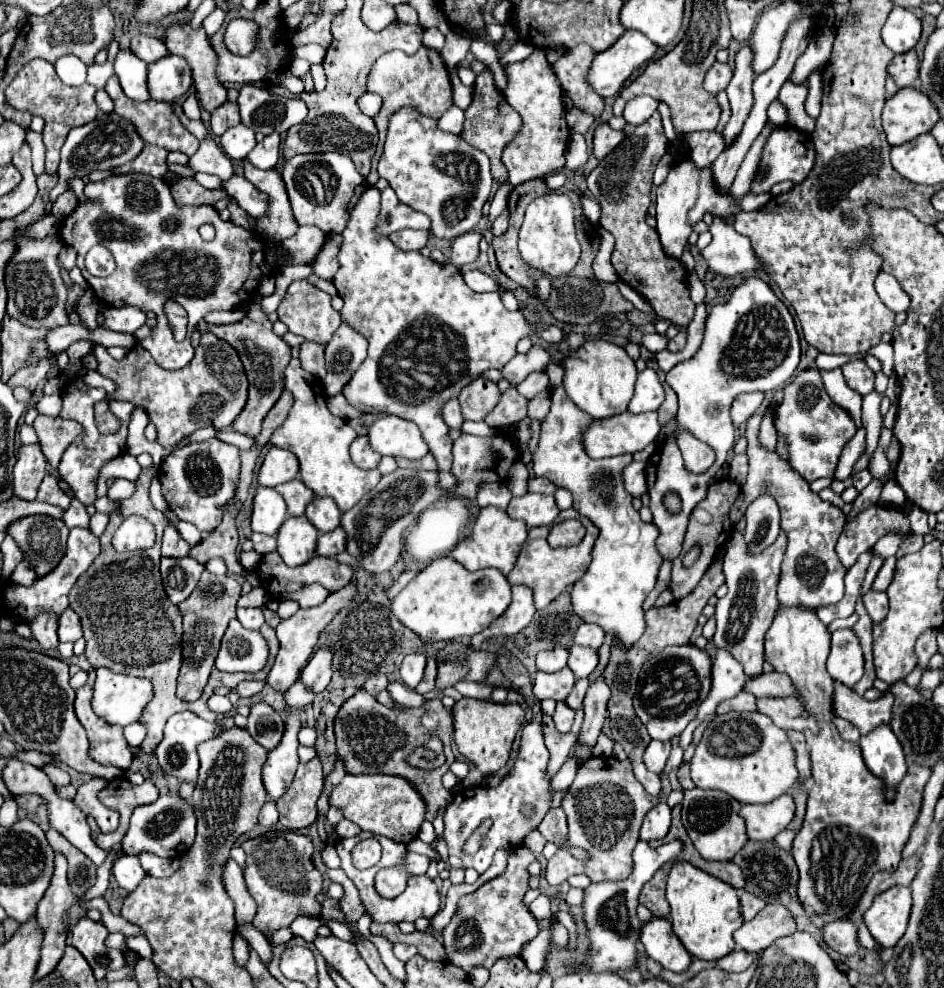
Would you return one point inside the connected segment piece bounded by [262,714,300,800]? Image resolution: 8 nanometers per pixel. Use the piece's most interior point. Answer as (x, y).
(279, 770)

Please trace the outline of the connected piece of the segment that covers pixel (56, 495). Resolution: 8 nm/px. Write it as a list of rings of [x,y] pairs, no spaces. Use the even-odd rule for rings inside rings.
[[[48,474],[42,480],[40,490],[38,490],[38,500],[48,502],[48,504],[56,504],[56,506],[62,506],[62,508],[68,508],[70,506],[70,496],[60,490],[58,478],[54,474]]]

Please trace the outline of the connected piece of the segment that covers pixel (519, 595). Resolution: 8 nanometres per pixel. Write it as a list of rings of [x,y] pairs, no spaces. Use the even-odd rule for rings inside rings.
[[[512,586],[512,604],[508,606],[508,610],[496,620],[492,622],[492,626],[488,626],[488,630],[476,634],[470,638],[470,648],[480,648],[480,644],[486,640],[486,638],[492,638],[492,636],[512,636],[512,634],[518,634],[520,630],[524,630],[536,608],[534,608],[534,598],[532,598],[532,590],[528,586]]]

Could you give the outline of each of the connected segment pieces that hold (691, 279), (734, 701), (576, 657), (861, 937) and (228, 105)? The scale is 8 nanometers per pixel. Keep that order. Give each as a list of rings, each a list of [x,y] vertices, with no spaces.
[[[688,272],[688,290],[690,290],[690,300],[694,304],[702,304],[704,302],[704,296],[706,296],[706,288],[704,284],[698,280],[696,272]]]
[[[740,692],[734,698],[722,700],[716,708],[716,714],[726,714],[730,710],[756,710],[756,696],[748,694],[748,692]]]
[[[574,644],[574,646],[570,646],[568,666],[576,678],[588,678],[594,672],[594,668],[598,666],[598,654],[592,648]]]
[[[864,921],[858,927],[858,942],[868,950],[881,951],[881,947],[876,943],[870,932],[868,931]]]
[[[224,102],[222,106],[218,106],[212,112],[212,134],[222,136],[224,130],[228,130],[228,126],[236,126],[240,122],[240,114],[238,114],[238,104],[236,102]]]

